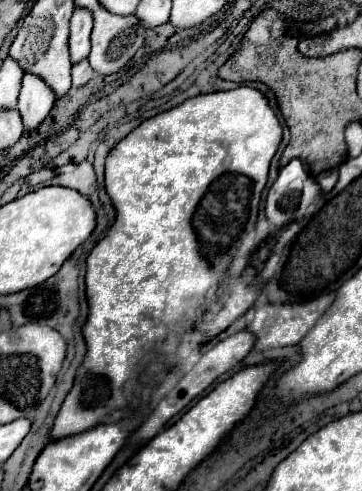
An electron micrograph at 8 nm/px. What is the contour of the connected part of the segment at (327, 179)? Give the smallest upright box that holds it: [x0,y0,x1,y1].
[317,169,337,193]

